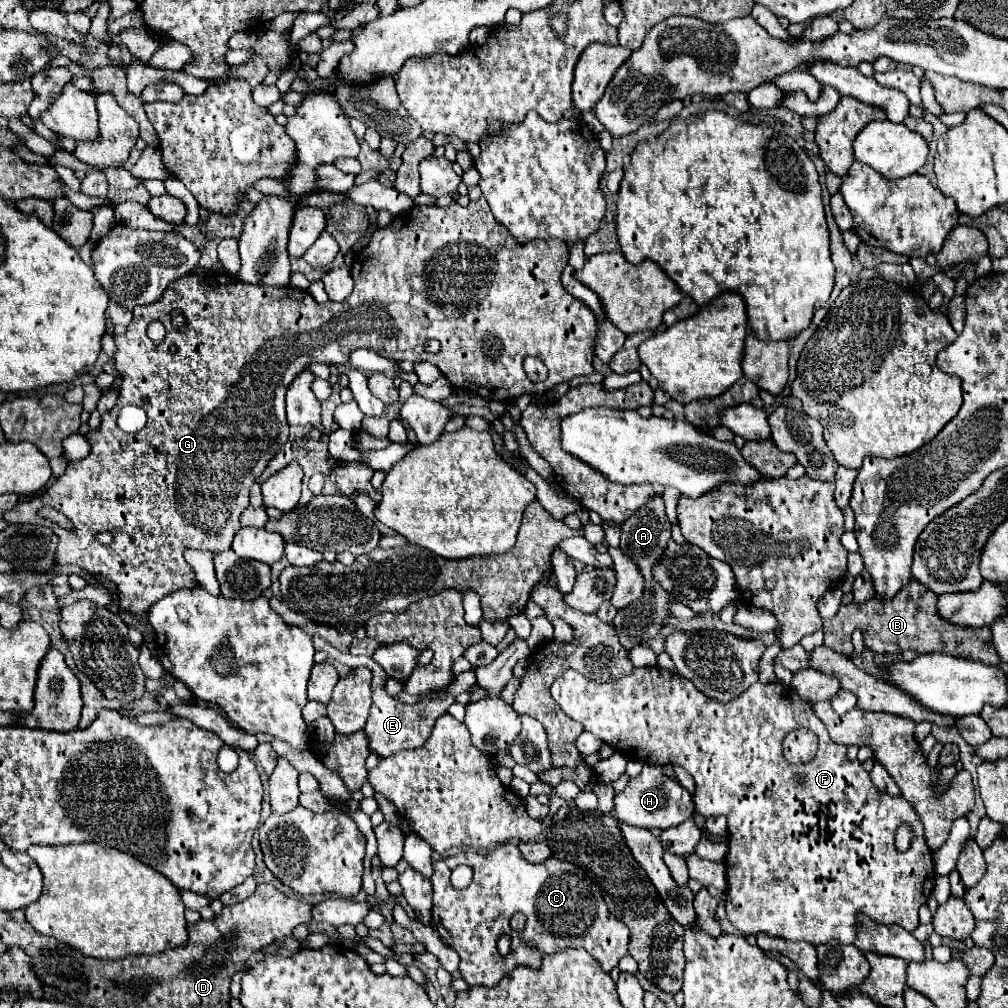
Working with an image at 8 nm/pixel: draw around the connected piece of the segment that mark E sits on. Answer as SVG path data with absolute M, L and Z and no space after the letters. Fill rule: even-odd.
M314 637L314 649L316 649L316 651L324 651L324 653L328 655L328 659L338 659L338 661L342 661L344 665L351 669L368 667L368 669L372 669L372 673L376 673L374 681L372 681L372 707L370 707L370 717L368 717L368 721L366 721L364 731L366 731L366 735L370 737L370 749L376 751L376 753L382 755L382 757L390 757L392 753L398 753L400 749L416 749L416 747L424 745L424 743L428 741L432 729L434 729L434 721L436 721L440 715L448 713L448 707L454 703L454 697L452 697L452 695L444 695L442 699L440 699L440 697L432 697L432 695L438 695L438 693L440 693L438 689L434 689L434 691L428 691L418 703L408 705L408 703L404 703L404 701L400 701L400 699L396 699L396 697L392 697L392 695L386 693L386 687L384 687L384 685L386 685L388 675L386 675L369 656L354 656L350 655L350 653L344 655L344 653L340 653L338 649L334 649L332 645L324 643L320 637Z

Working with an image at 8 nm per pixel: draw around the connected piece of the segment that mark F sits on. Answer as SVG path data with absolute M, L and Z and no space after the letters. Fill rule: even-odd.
M568 669L552 683L552 697L568 717L582 723L588 733L612 745L622 755L626 751L630 759L648 765L684 767L696 781L692 795L696 811L704 819L718 815L728 819L726 913L742 935L768 933L772 937L808 941L812 945L838 939L848 945L856 939L860 913L876 923L896 923L906 931L918 927L918 909L928 901L936 879L934 859L926 845L920 815L902 795L892 797L880 793L862 763L846 757L846 747L836 745L828 737L812 705L802 701L790 685L778 681L756 683L738 699L718 703L716 699L704 697L704 693L680 677L676 669L632 669L630 675L608 683L594 683L578 671ZM798 727L818 733L820 745L812 761L792 765L782 755L782 741ZM900 823L910 823L914 829L914 841L906 853L894 847L894 833Z

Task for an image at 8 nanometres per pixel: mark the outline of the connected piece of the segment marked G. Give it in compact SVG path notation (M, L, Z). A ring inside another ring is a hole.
M480 197L478 201L470 201L468 207L462 207L458 203L450 203L448 207L436 207L436 205L426 205L426 207L412 207L400 215L394 217L394 221L386 227L386 229L378 229L368 247L362 249L360 253L354 255L354 263L352 263L352 279L354 279L354 291L350 293L350 297L342 303L332 303L328 301L326 305L318 305L312 295L308 291L302 289L294 289L294 287L280 287L280 289L272 289L272 287L260 287L260 285L240 285L234 277L230 275L208 275L208 277L200 277L200 275L186 275L180 277L180 281L174 281L174 285L170 285L164 291L164 297L152 305L144 305L144 307L136 307L132 309L132 323L128 325L126 333L116 335L116 369L122 375L122 385L120 385L120 397L118 403L112 411L108 411L106 415L102 415L102 423L98 429L92 429L86 433L86 439L90 443L90 455L84 457L82 461L70 461L66 467L66 473L60 475L44 493L42 499L32 497L32 499L24 499L18 501L18 505L10 511L4 513L4 521L6 523L38 523L38 525L48 525L58 537L58 563L60 565L78 565L88 573L94 575L104 575L106 579L114 581L118 585L120 591L120 607L132 611L134 615L144 615L150 605L154 605L156 601L160 601L162 597L166 597L168 593L174 593L176 589L184 589L184 587L192 587L196 585L194 573L190 569L190 565L186 565L184 561L184 549L192 547L192 549L210 549L214 553L220 553L224 549L230 547L232 537L236 535L236 531L240 529L240 513L248 507L248 491L254 485L254 481L262 475L262 471L266 469L266 463L270 463L270 459L282 449L282 445L288 441L288 421L286 421L286 409L284 409L284 395L288 385L298 377L300 371L304 371L306 367L310 367L312 361L320 361L320 363L328 363L328 365L344 365L348 363L348 357L354 349L366 347L372 351L390 351L390 359L392 361L412 361L412 363L420 363L420 361L428 361L432 365L438 365L438 369L442 371L442 375L446 375L446 379L452 383L454 388L469 389L486 400L508 401L508 399L516 399L522 393L546 393L550 391L554 385L570 381L572 377L578 375L590 375L594 373L592 369L592 357L594 357L594 339L598 335L598 323L594 313L590 311L588 305L584 305L582 301L578 301L576 297L572 297L570 293L566 293L566 289L560 283L560 275L564 271L564 267L568 265L568 247L564 245L564 241L530 241L530 243L516 243L512 239L512 235L508 233L508 229L504 229L494 215L490 213L488 203L484 201L484 197ZM170 309L180 309L186 317L186 331L176 331L170 323ZM152 321L160 321L166 327L166 339L162 343L154 343L148 339L148 325ZM428 339L438 339L442 343L442 349L438 353L428 353L424 349L424 343ZM524 355L534 355L540 357L542 363L548 369L548 377L542 383L534 383L526 377L524 369L522 369L522 361ZM124 405L138 405L146 411L148 415L148 423L142 431L138 433L124 433L122 429L118 429L116 419L118 413ZM42 507L54 507L58 513L62 513L68 521L70 527L62 527L46 517L42 517L38 511ZM100 531L108 531L112 533L112 543L110 545L102 545L94 539L96 533Z

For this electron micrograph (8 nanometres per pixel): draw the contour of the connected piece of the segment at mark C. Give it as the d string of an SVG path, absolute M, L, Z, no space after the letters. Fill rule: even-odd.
M514 843L502 845L488 855L480 853L460 853L456 857L448 857L442 861L434 861L434 875L430 877L434 885L434 901L432 901L432 927L440 935L440 939L452 947L460 955L460 973L468 985L496 985L504 975L508 975L516 965L540 967L540 961L546 953L556 953L566 947L584 947L592 957L600 961L600 965L610 971L618 965L618 961L628 953L628 927L612 917L608 911L600 889L572 863L550 857L544 863L528 863L524 861L520 849ZM456 865L470 865L474 869L474 879L466 889L454 889L450 885L450 873ZM520 911L526 915L524 931L518 933L510 929L510 917ZM498 935L512 935L512 945L508 955L500 955L496 949Z

